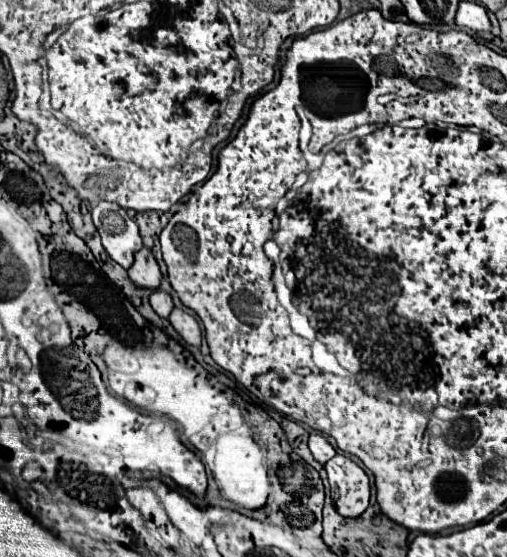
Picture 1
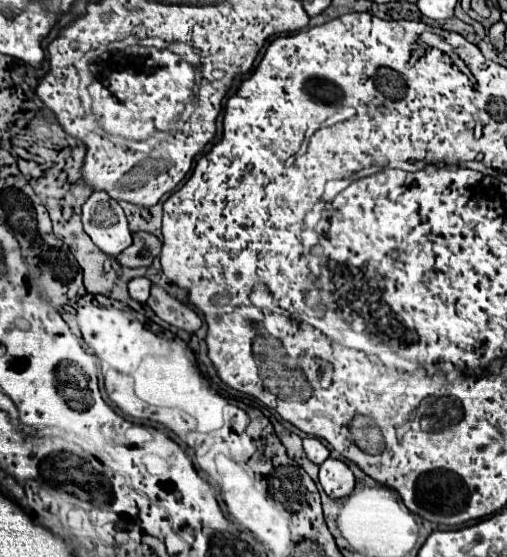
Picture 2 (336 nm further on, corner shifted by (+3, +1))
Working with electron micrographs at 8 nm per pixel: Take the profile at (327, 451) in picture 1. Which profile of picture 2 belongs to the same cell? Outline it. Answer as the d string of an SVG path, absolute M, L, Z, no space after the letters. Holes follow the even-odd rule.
M307 436L307 438L303 440L303 450L305 450L307 458L309 458L311 462L315 462L315 464L323 464L323 462L329 458L327 446L323 446L321 440L311 438L311 436Z

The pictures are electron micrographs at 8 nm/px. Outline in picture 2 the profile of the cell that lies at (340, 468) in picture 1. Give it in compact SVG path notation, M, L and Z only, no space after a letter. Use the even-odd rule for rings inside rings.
M327 458L319 470L319 482L329 498L349 496L355 488L355 476L351 468L335 458Z

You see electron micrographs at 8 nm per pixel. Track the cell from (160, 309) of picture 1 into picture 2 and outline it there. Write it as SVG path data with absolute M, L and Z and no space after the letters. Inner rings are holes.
M133 278L129 282L129 294L133 300L137 302L147 302L149 294L151 294L151 280L149 278Z

